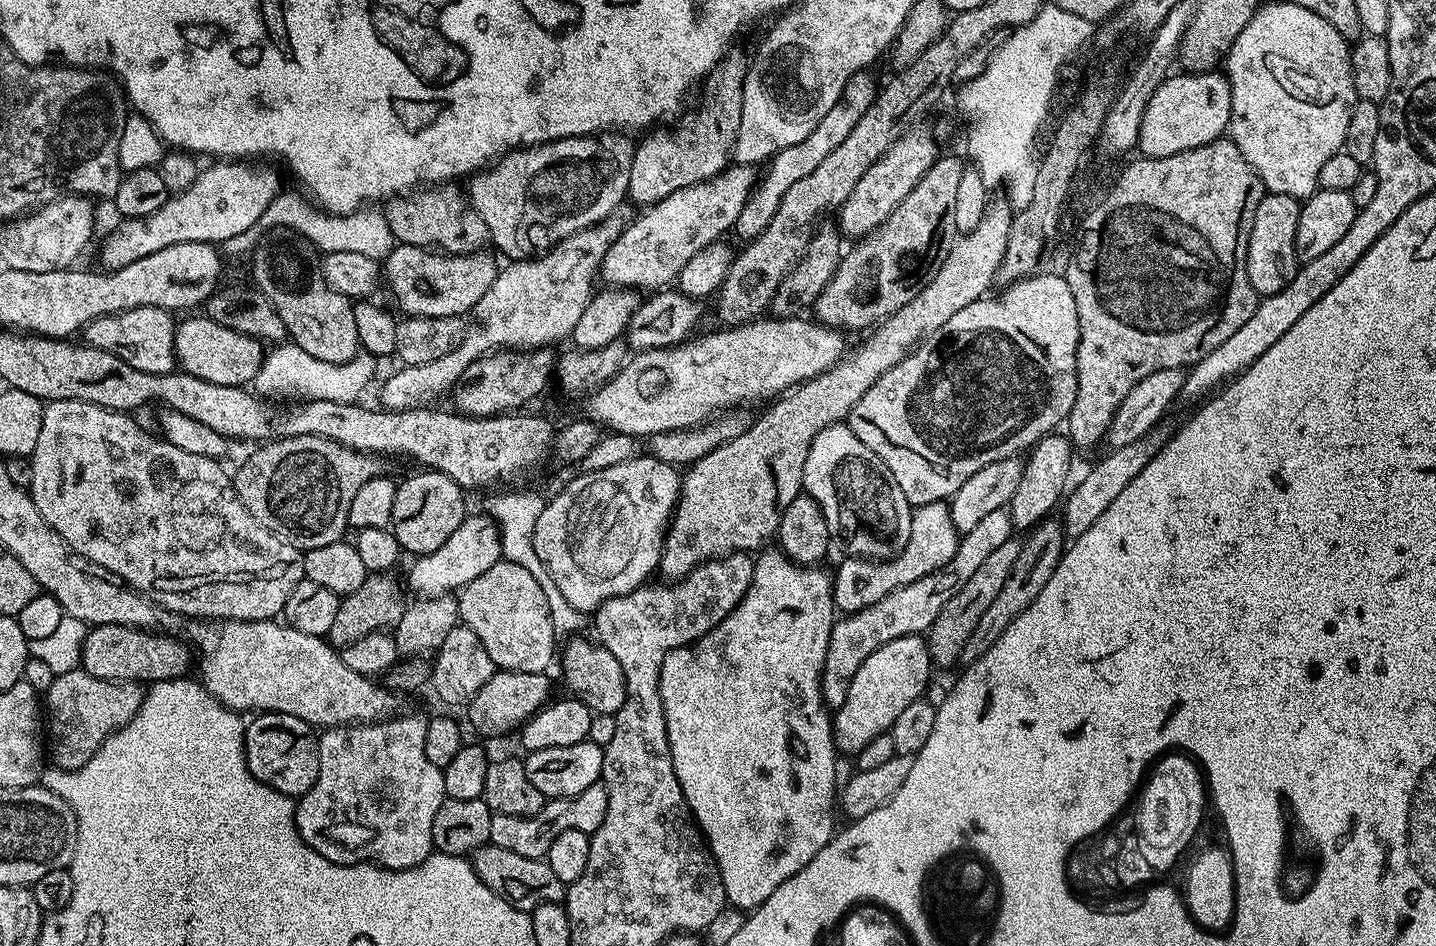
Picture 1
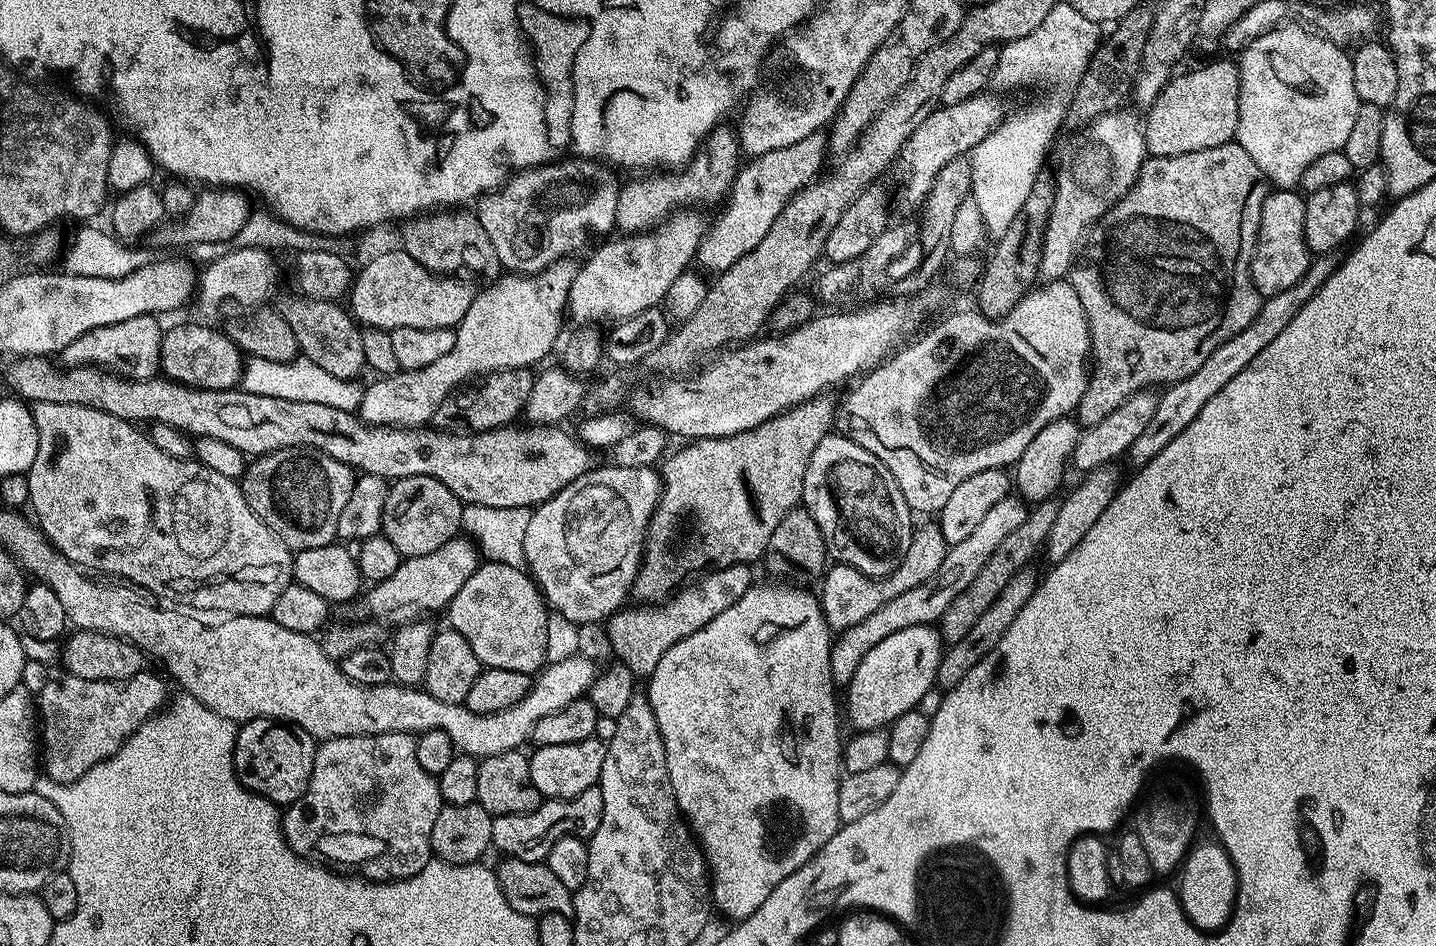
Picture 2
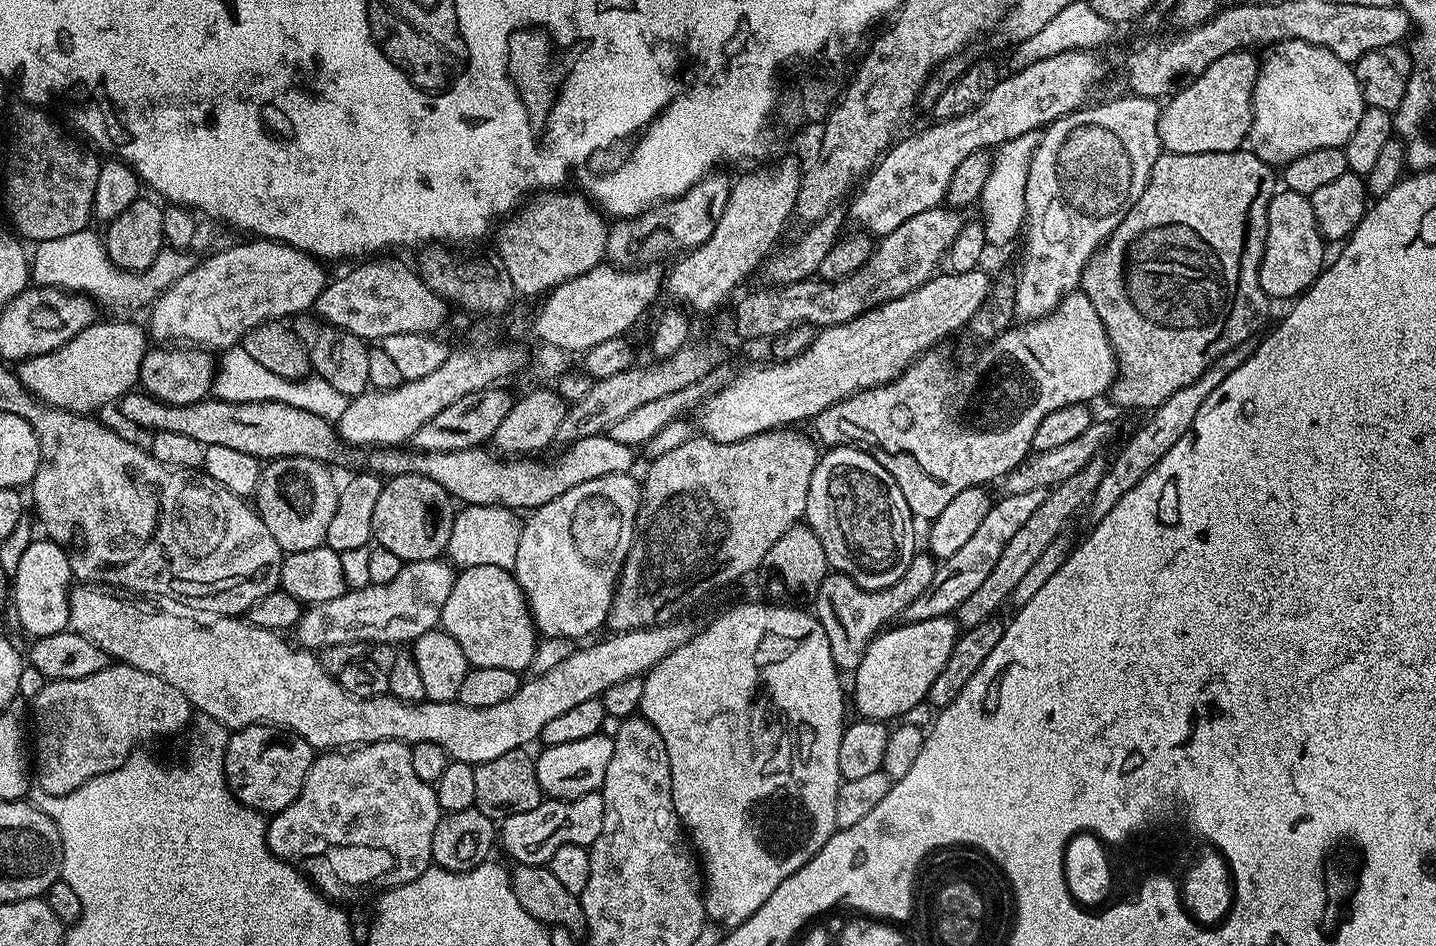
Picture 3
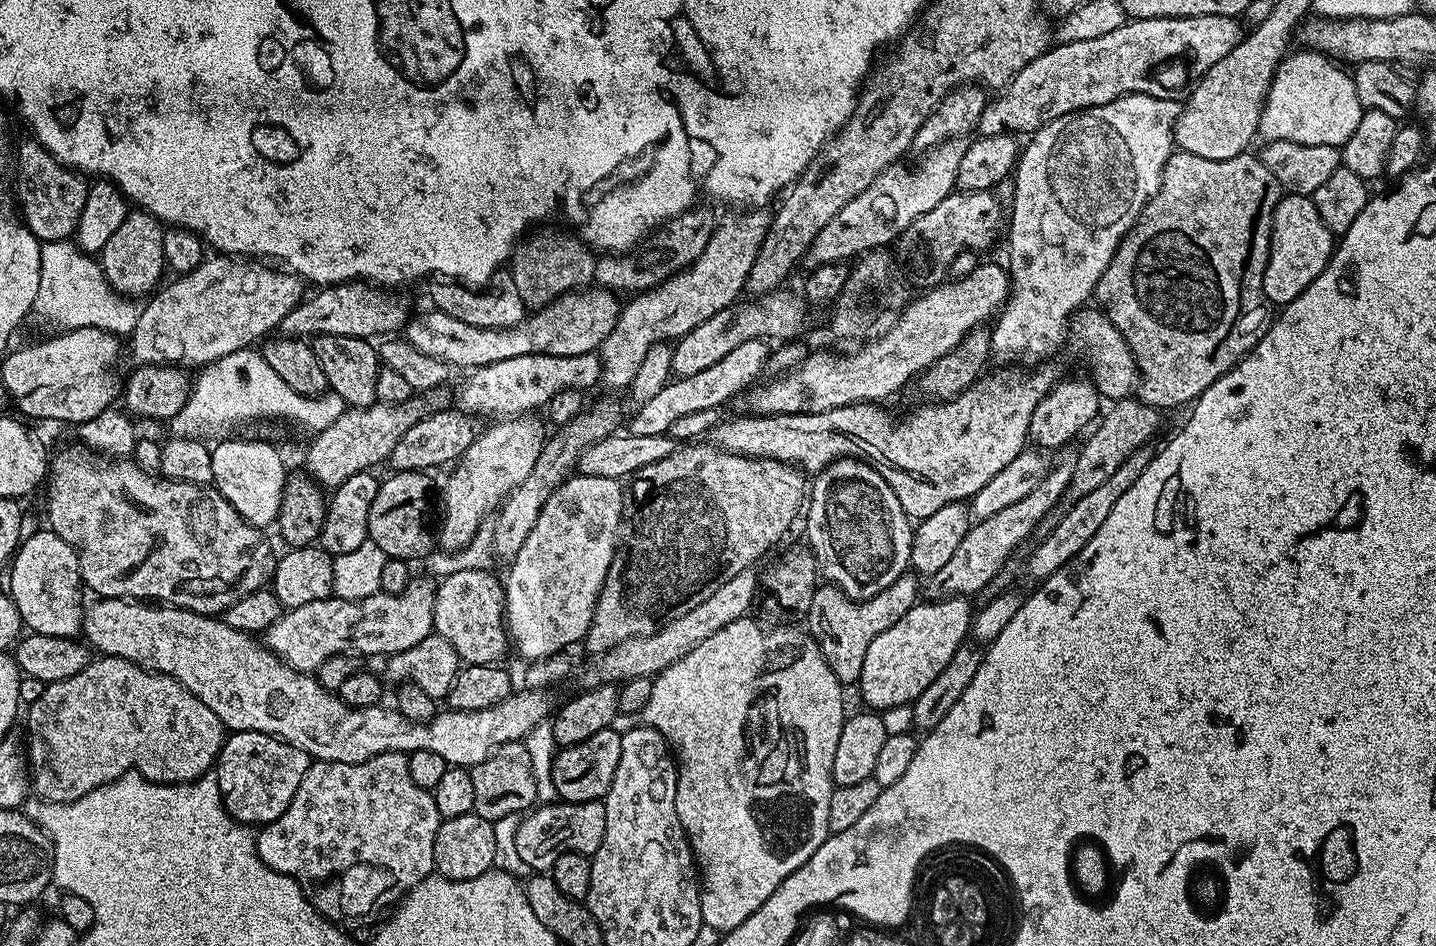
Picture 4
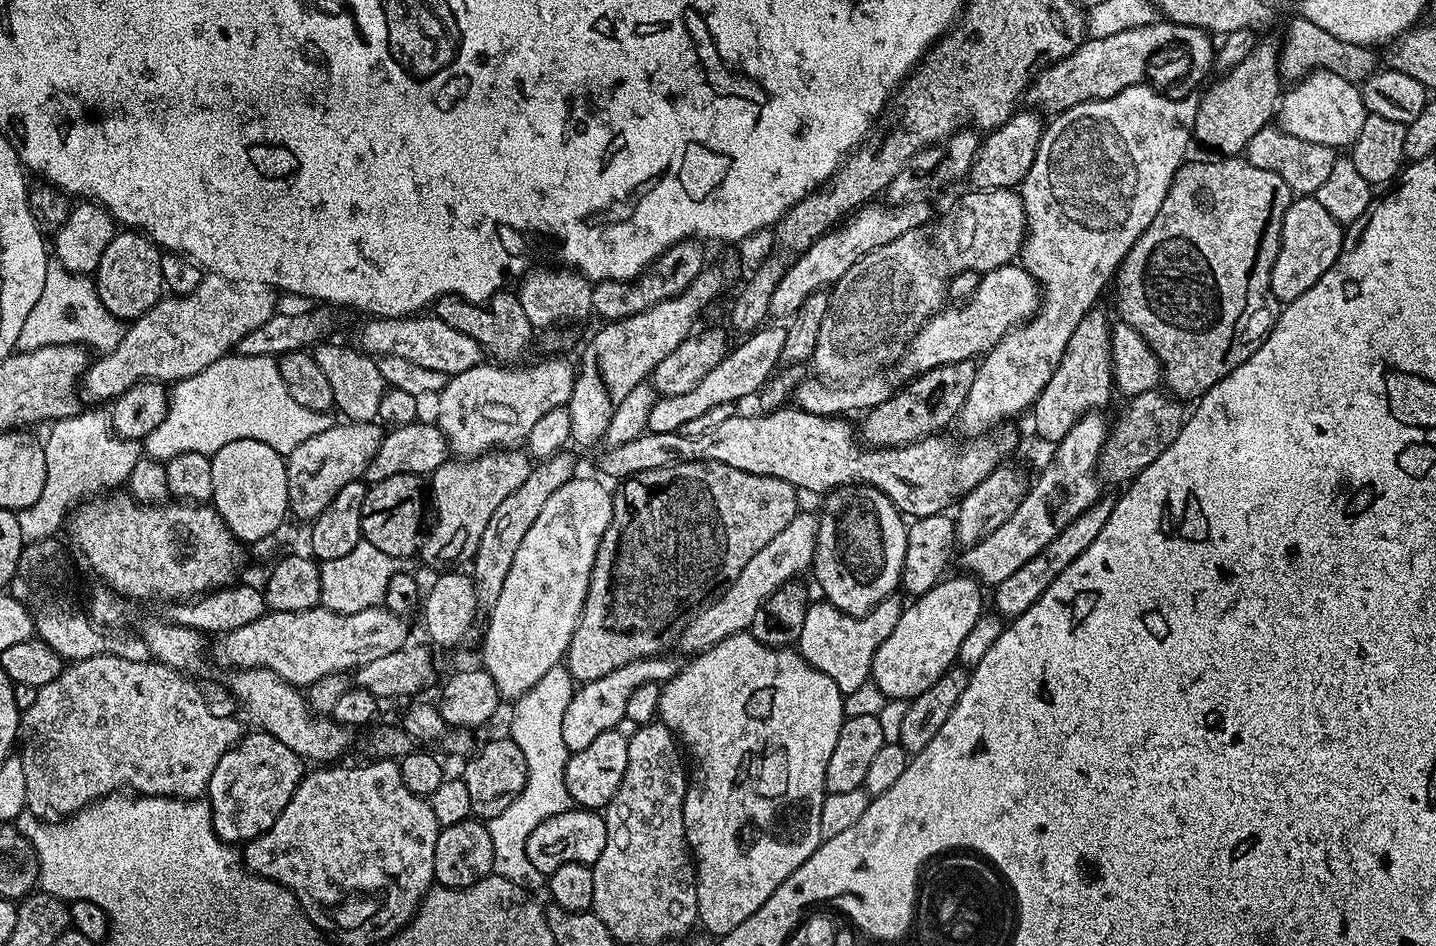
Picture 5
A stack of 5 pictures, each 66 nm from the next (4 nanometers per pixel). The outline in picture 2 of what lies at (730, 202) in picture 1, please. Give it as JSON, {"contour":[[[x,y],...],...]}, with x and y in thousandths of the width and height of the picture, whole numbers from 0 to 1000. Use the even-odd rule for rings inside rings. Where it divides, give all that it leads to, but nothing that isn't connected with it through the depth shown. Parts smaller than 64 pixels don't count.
{"contour":[[[471,222],[448,247],[432,247],[430,254],[421,253],[417,259],[419,262],[407,279],[403,280],[397,302],[395,333],[398,337],[399,334],[402,344],[415,345],[419,341],[417,338],[438,338],[447,328],[458,325],[469,294],[480,286],[486,260],[490,255],[492,233],[490,237],[485,224],[487,223]]]}

